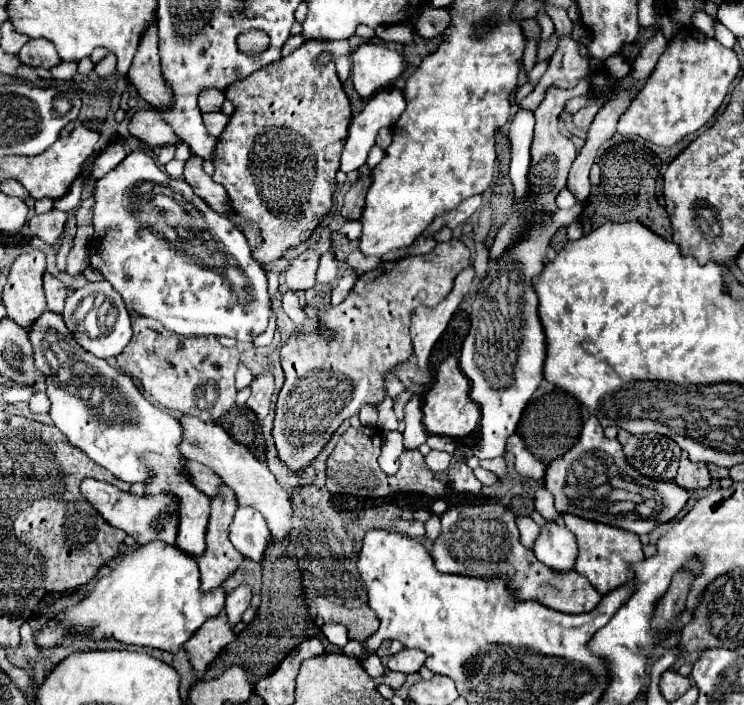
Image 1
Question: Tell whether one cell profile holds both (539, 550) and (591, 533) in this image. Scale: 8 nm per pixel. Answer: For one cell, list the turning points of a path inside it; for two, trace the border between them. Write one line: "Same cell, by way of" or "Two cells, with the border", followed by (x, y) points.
Two cells, with the border (561, 520), (566, 525), (566, 528), (568, 528), (568, 530), (572, 532), (572, 534), (576, 537), (577, 540), (578, 557), (576, 558), (575, 570)

